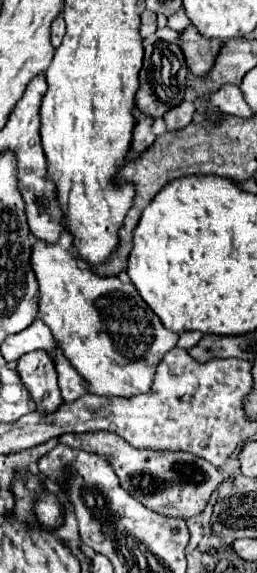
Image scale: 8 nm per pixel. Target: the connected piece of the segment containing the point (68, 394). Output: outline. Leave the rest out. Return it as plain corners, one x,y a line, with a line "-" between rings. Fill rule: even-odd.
56,348
54,356
56,356
56,372
58,372
58,384
60,384
60,390
62,390
62,398
66,402
72,402
72,400
80,398
82,394
86,394
86,382
68,364
68,360
64,358
60,348

